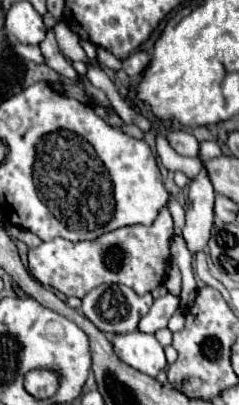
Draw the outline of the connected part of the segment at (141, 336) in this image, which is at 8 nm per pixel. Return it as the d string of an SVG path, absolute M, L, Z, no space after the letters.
M135 330L129 334L107 334L107 338L111 340L119 360L151 378L167 366L163 346L153 334Z

